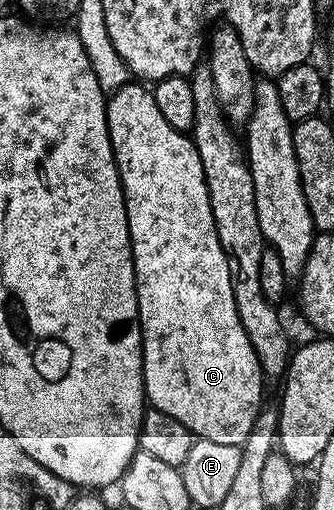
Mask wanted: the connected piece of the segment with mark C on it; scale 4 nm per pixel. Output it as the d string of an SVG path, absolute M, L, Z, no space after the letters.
M129 82L110 93L107 100L107 129L113 146L115 164L119 168L127 221L129 222L129 238L131 239L131 253L135 267L135 289L137 290L137 306L139 307L139 328L143 332L143 391L146 399L149 401L150 407L169 414L169 418L177 418L177 422L181 422L181 426L188 428L198 439L242 446L249 430L253 430L253 422L257 418L260 408L264 407L263 383L265 383L265 377L257 354L249 342L249 334L245 334L245 326L241 326L241 318L237 314L237 302L233 298L233 282L229 274L229 262L225 258L225 250L221 250L221 242L217 238L217 226L213 222L213 210L209 206L209 190L205 182L205 170L201 166L201 158L198 150L195 149L194 139L190 135L177 131L173 126L169 126L169 122L165 122L165 114L161 114L161 110L157 110L154 91L139 82Z

